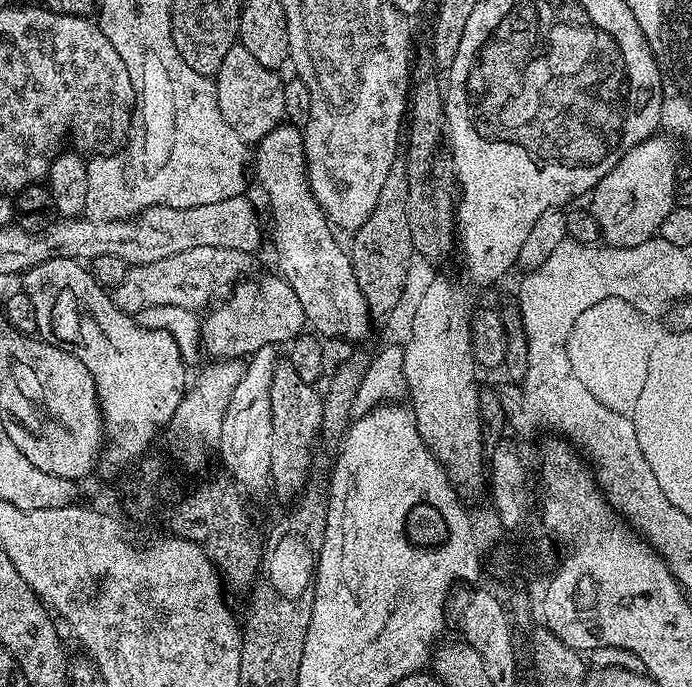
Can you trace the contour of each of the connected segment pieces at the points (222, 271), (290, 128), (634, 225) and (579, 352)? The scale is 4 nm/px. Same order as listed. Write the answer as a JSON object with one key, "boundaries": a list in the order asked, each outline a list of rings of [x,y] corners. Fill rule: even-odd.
{"boundaries":[[[[194,246],[194,250],[170,254],[170,258],[161,258],[159,262],[131,265],[126,278],[122,278],[122,282],[118,282],[114,289],[114,299],[116,305],[129,314],[138,314],[143,308],[162,306],[184,308],[188,312],[196,312],[204,307],[207,309],[216,300],[215,296],[223,297],[253,271],[252,260],[253,253],[242,250],[230,250],[222,246]]],[[[282,122],[266,138],[255,145],[252,154],[252,174],[266,196],[270,206],[270,228],[274,252],[278,260],[277,271],[294,290],[309,327],[323,339],[340,338],[350,342],[362,342],[372,334],[374,317],[370,313],[364,294],[355,278],[351,255],[340,246],[331,223],[314,198],[309,188],[309,178],[305,166],[303,131],[297,125]]],[[[657,134],[631,148],[598,182],[590,193],[590,207],[598,218],[600,235],[605,245],[614,248],[638,246],[659,233],[666,214],[676,207],[676,148],[667,135]]],[[[600,296],[600,300],[592,300],[590,308],[578,314],[577,321],[570,328],[566,340],[566,354],[570,366],[590,394],[607,409],[628,414],[638,401],[647,377],[649,352],[656,339],[656,332],[653,332],[647,322],[649,321],[645,315],[628,302]]]]}

